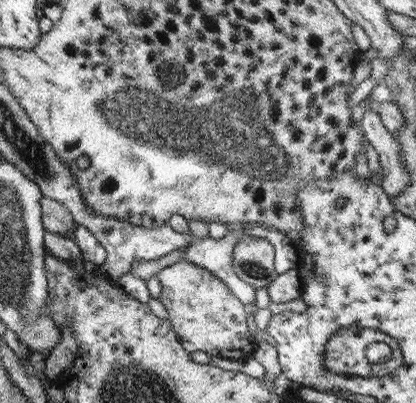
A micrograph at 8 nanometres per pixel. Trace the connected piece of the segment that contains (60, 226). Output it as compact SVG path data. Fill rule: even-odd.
M42 196L39 203L41 206L40 220L42 221L42 229L45 232L51 232L63 237L71 236L77 225L73 221L69 210L63 204L45 196Z

